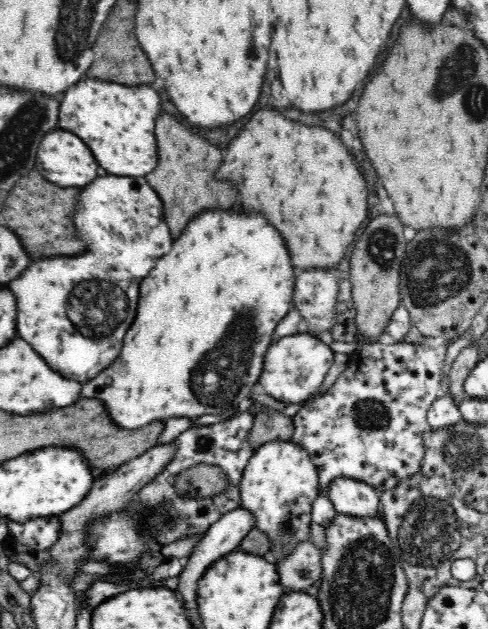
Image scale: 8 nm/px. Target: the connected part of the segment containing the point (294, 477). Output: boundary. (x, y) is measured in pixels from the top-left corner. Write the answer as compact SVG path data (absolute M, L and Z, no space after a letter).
M291 439L270 441L255 449L240 480L240 503L250 511L254 529L270 539L266 556L277 567L284 556L290 556L298 544L311 541L312 504L319 496L320 479L309 454Z

